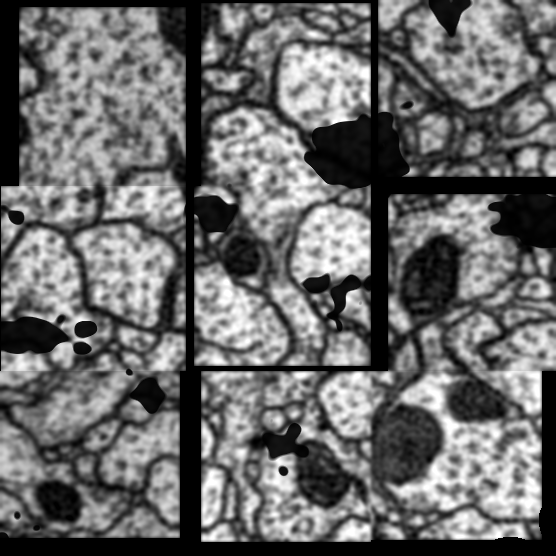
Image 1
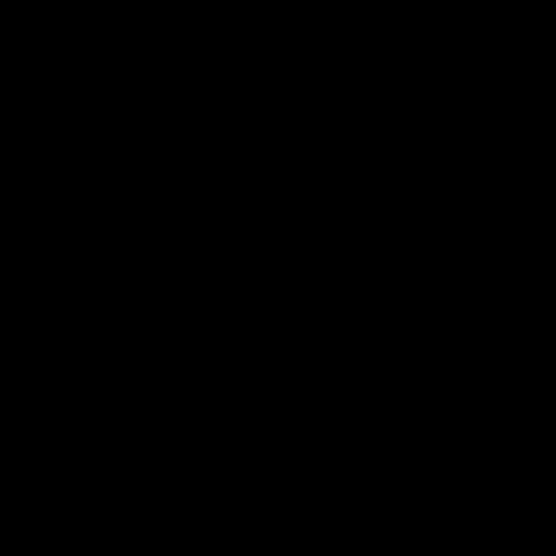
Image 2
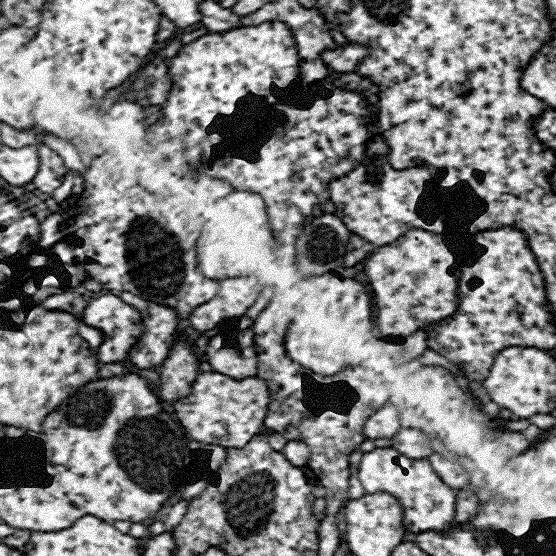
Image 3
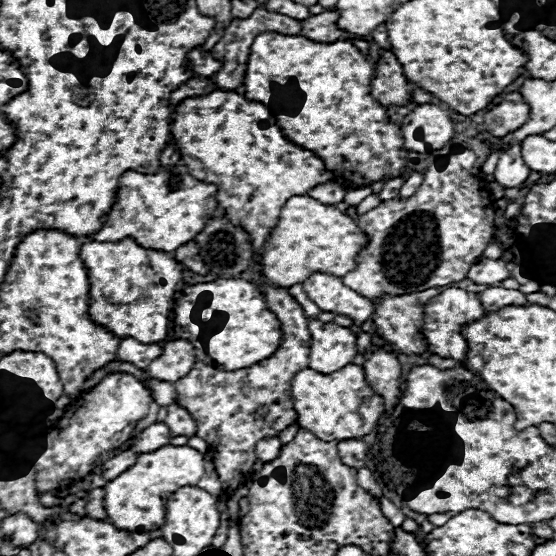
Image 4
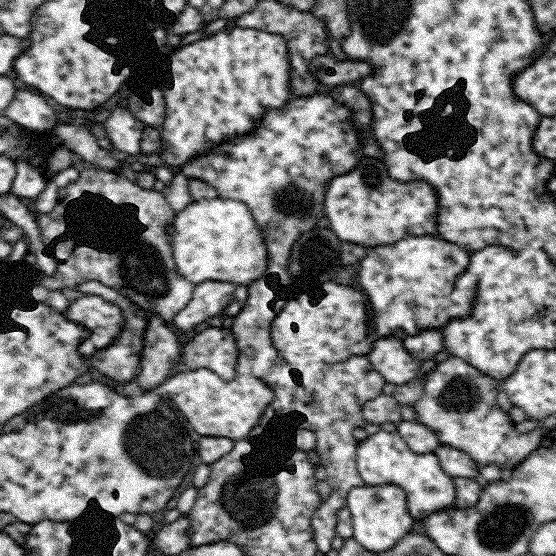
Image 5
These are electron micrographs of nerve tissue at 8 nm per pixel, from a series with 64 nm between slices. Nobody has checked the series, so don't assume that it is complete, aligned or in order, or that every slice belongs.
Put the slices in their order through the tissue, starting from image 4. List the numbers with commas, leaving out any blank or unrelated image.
4, 3, 1, 5

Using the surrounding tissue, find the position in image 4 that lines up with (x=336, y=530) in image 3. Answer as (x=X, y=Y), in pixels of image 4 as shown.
(x=227, y=524)

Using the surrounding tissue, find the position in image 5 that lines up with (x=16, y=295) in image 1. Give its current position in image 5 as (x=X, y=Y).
(x=545, y=303)

